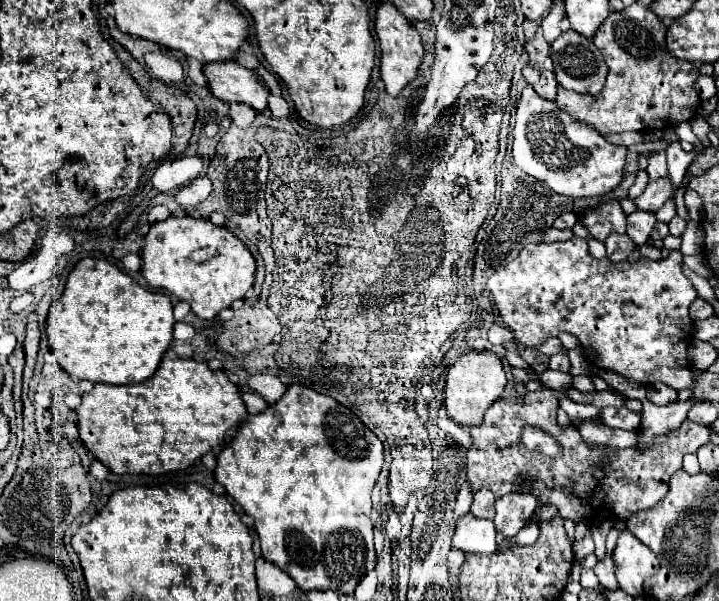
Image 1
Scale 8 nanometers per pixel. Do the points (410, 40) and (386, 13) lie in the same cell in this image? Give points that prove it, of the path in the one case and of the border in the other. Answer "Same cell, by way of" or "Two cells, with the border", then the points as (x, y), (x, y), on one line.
Same cell, by way of (398, 18)

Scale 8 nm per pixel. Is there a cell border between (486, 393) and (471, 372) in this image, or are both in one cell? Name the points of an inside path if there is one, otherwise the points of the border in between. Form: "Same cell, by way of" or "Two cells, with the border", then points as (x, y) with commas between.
Same cell, by way of (483, 394)

